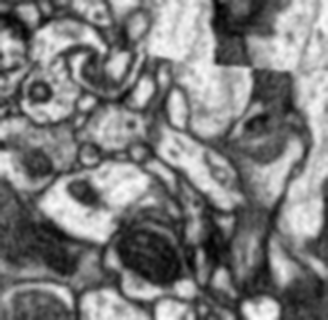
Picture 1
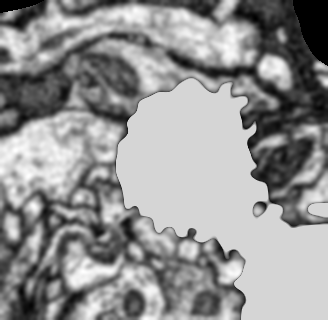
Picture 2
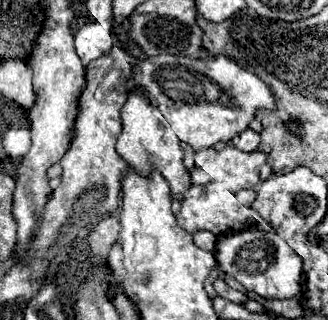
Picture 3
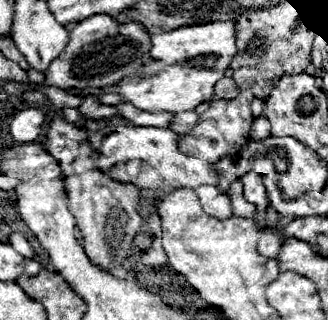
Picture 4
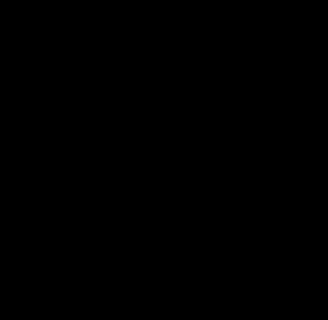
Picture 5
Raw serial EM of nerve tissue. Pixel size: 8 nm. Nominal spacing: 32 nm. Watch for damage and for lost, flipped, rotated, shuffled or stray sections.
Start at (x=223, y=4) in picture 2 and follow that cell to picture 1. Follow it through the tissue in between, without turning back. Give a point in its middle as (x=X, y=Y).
(x=315, y=265)

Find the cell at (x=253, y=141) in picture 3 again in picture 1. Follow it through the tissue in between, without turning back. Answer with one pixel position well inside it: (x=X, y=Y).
(x=90, y=156)

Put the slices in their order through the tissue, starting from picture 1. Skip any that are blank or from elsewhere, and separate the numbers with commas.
1, 4, 2, 3

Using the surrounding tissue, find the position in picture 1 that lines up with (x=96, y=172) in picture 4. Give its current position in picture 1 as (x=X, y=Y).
(x=247, y=196)

